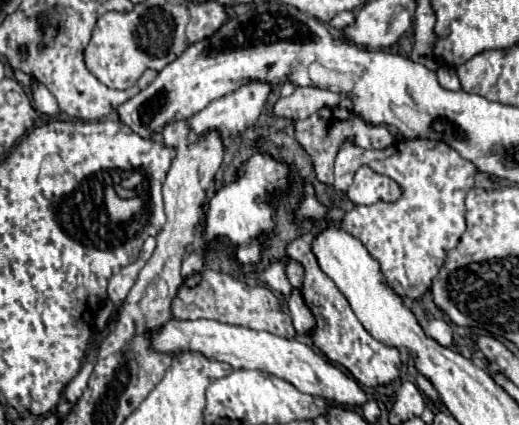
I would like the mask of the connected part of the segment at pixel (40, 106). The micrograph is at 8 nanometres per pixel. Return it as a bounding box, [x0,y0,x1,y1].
[32,82,60,118]

